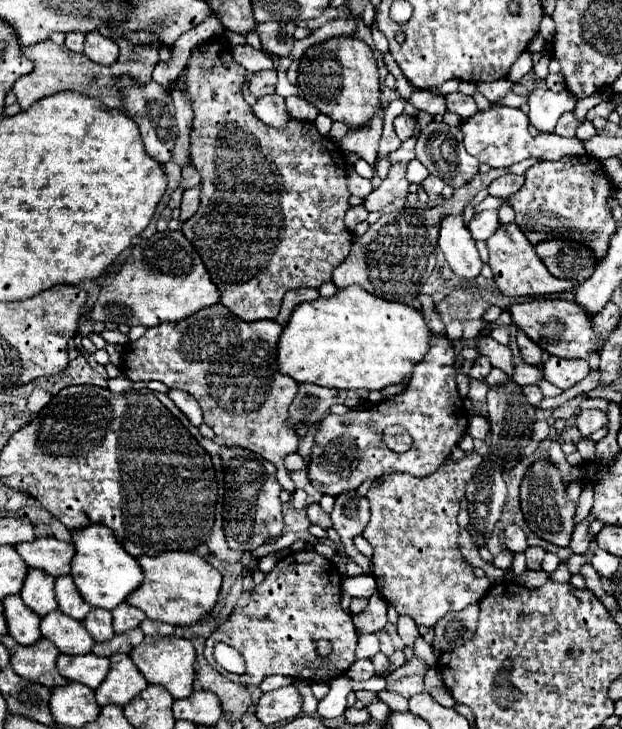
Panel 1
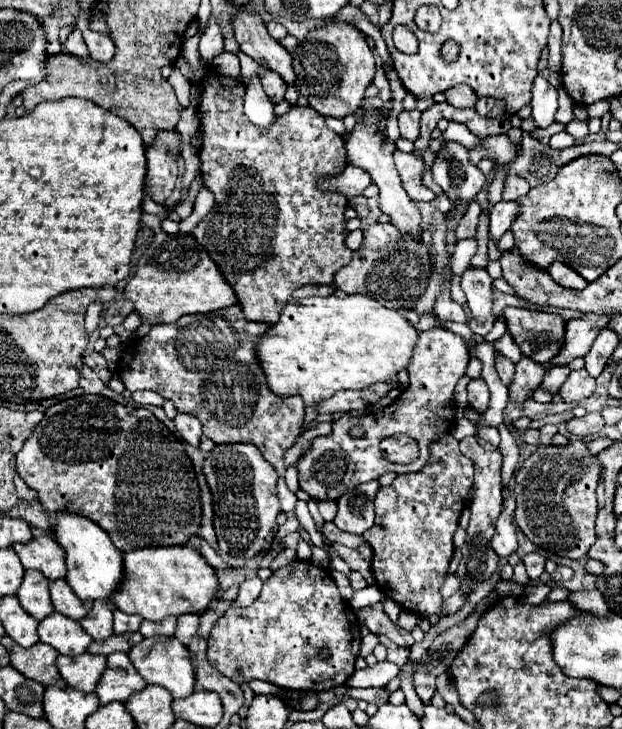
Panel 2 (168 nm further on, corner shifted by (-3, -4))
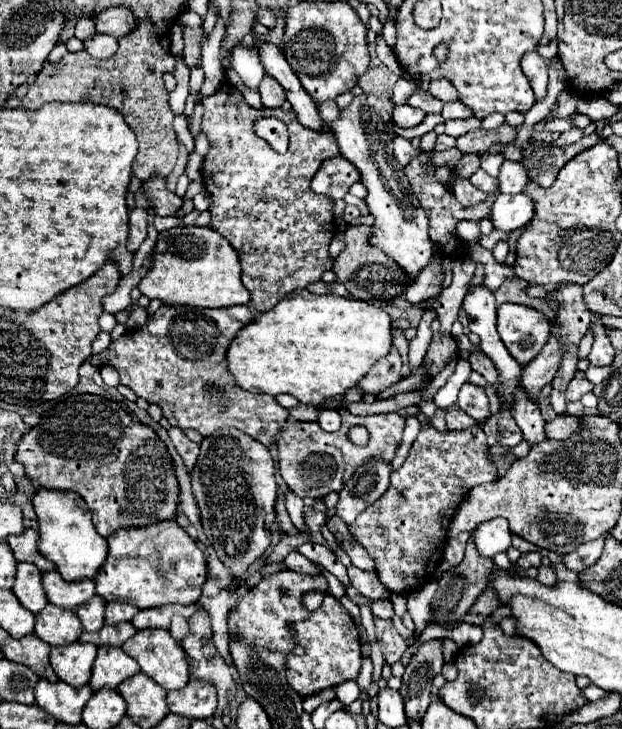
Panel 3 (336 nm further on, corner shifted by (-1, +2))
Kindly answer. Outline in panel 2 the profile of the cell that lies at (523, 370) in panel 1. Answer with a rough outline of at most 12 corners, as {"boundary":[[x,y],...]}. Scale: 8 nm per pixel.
{"boundary":[[495,356],[501,382],[509,386],[515,364],[505,356]]}

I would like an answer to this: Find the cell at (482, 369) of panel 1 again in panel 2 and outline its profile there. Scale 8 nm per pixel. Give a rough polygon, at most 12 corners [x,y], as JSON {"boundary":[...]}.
{"boundary":[[483,378],[467,386],[469,406],[483,414],[489,406],[489,388]]}

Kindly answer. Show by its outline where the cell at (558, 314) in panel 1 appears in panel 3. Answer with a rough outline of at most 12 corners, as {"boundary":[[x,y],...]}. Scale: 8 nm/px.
{"boundary":[[501,304],[497,330],[509,354],[529,364],[551,320],[523,304]]}

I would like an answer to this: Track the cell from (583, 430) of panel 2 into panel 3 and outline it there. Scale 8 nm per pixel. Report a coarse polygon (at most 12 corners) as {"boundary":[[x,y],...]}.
{"boundary":[[557,416],[545,424],[547,438],[565,440],[583,424],[581,416]]}

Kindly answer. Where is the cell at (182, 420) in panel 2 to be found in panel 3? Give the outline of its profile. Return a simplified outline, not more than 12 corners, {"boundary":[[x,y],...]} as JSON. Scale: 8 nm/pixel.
{"boundary":[[169,428],[177,452],[193,470],[199,444],[189,440],[185,430]]}

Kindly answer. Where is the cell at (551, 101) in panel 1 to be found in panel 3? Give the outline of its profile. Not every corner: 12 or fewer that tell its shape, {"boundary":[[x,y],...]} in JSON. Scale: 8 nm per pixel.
{"boundary":[[537,50],[523,56],[521,68],[537,102],[547,96],[547,62]]}

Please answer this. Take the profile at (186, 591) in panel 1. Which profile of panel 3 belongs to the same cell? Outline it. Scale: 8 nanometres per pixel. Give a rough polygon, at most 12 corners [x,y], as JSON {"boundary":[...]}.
{"boundary":[[177,522],[117,530],[105,602],[195,604],[203,550]]}

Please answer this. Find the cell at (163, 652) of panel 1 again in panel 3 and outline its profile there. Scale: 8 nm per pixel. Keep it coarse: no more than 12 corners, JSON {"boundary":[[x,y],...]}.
{"boundary":[[139,630],[121,646],[165,690],[185,688],[189,662],[169,630]]}

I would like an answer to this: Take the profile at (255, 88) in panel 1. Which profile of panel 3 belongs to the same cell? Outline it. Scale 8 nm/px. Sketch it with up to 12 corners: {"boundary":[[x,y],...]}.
{"boundary":[[271,76],[259,86],[263,106],[277,108],[285,102],[281,84]]}

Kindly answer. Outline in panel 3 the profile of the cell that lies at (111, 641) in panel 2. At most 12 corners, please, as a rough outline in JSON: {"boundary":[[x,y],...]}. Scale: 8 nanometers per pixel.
{"boundary":[[131,622],[83,632],[79,642],[123,646],[135,634]]}

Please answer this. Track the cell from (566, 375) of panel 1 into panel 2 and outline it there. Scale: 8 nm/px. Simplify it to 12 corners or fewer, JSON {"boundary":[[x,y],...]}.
{"boundary":[[573,370],[559,390],[567,402],[581,402],[595,392],[587,370]]}

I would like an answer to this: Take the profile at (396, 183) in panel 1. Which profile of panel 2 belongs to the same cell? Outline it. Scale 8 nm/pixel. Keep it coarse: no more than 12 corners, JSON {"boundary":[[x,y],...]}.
{"boundary":[[395,150],[395,166],[413,202],[431,202],[423,184],[425,162]]}

